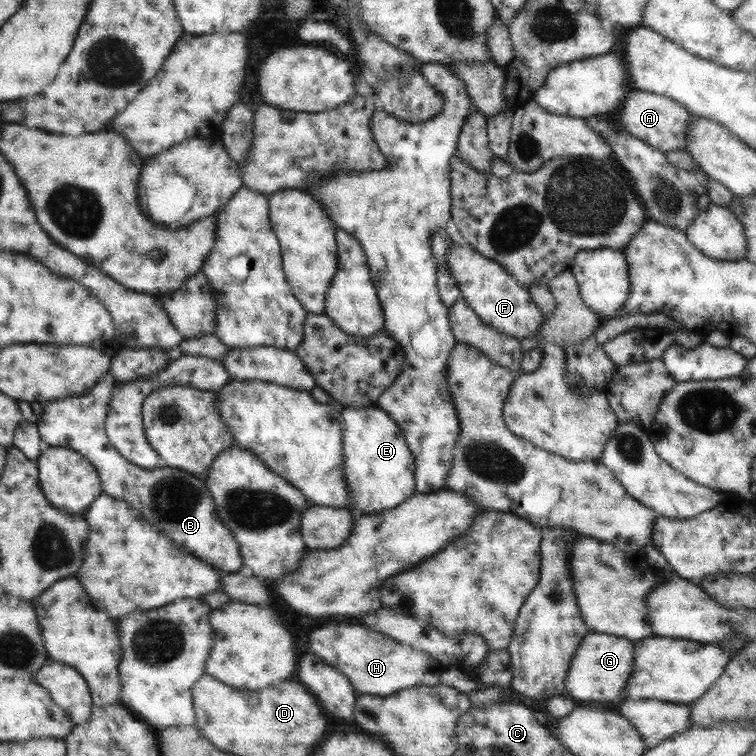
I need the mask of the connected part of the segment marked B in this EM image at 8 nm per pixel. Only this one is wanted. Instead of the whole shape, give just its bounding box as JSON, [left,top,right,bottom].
[35,372,243,573]

